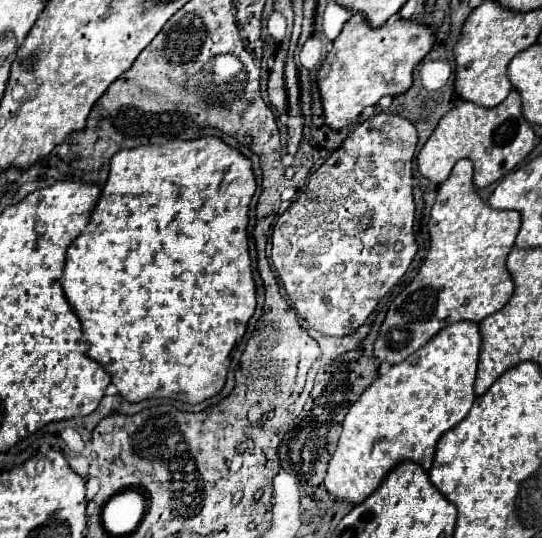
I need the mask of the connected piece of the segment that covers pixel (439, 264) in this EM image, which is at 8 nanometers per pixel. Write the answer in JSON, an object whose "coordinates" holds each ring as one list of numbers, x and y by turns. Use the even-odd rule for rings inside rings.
{"coordinates":[[458,160,450,176,438,186,436,202,430,210,428,220,428,234,430,234,430,248,426,260,422,262,414,280,392,300,388,314,380,326,378,338,374,342,374,358,378,362,398,364,422,348,438,330,446,324,454,324,460,320,468,322,482,322,486,316,504,308,514,292,514,282,506,270,506,256,512,250,514,236,518,234,518,212,498,212,492,210,482,198,476,194,472,184,472,162]]}

